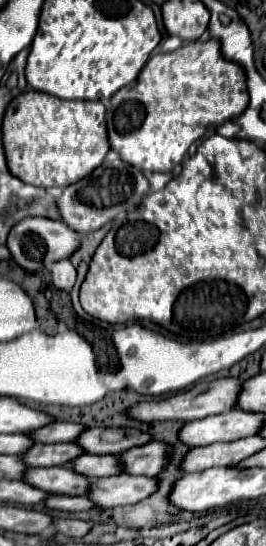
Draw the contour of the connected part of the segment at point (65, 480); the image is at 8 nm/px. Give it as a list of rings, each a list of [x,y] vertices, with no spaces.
[[[61,466],[27,468],[23,480],[43,492],[67,496],[85,496],[85,486],[89,484],[89,480],[81,478],[81,474],[73,474],[73,470]]]

